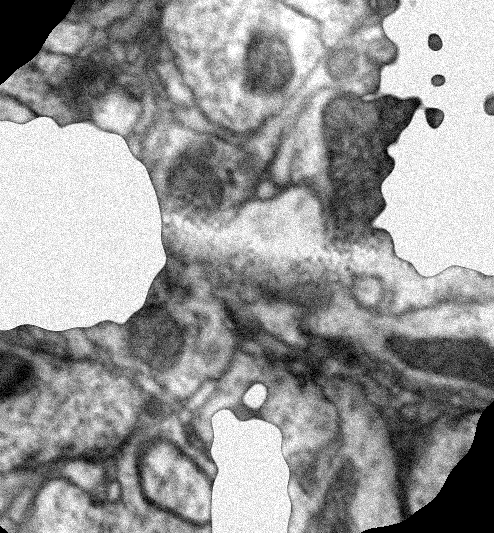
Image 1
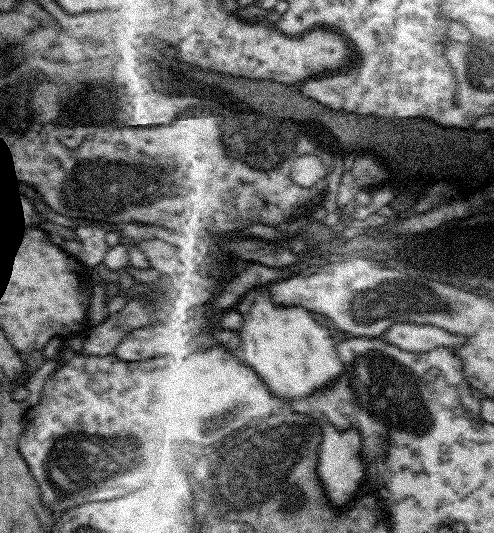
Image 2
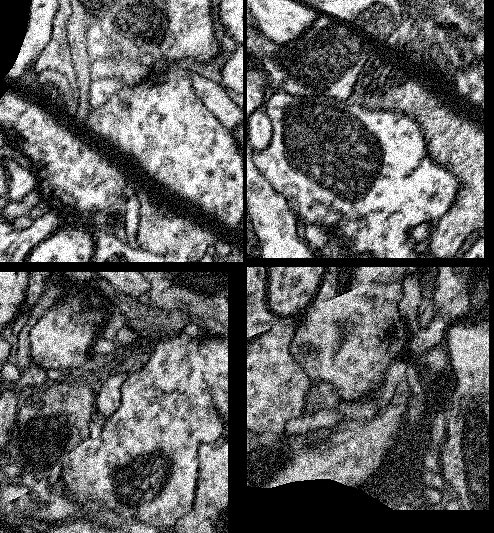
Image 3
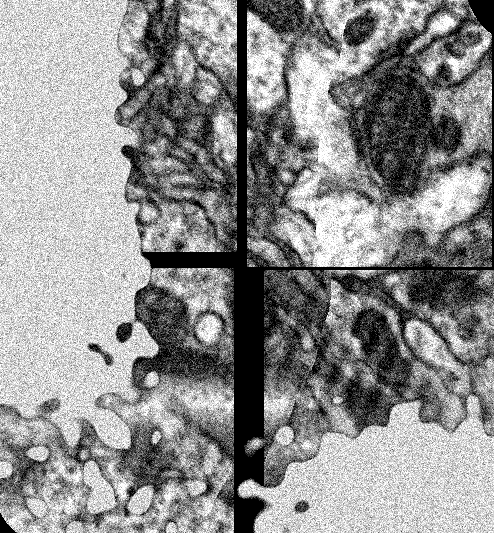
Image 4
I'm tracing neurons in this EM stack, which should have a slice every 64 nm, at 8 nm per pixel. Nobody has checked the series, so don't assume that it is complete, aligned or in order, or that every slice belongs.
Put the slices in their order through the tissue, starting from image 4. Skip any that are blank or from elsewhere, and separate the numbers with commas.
4, 2, 3, 1

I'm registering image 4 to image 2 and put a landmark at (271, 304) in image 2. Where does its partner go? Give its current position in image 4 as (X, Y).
(296, 213)

